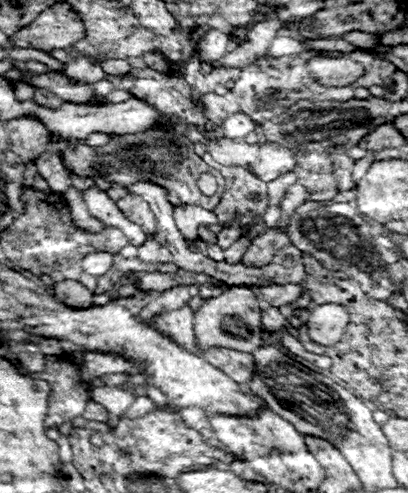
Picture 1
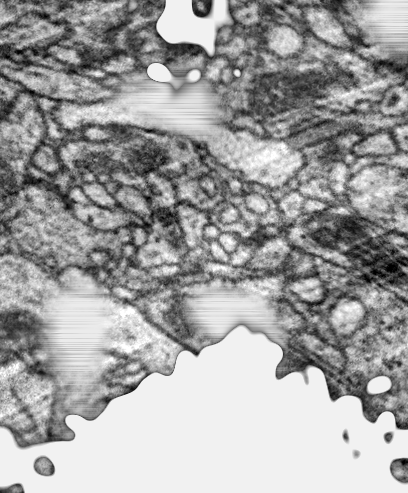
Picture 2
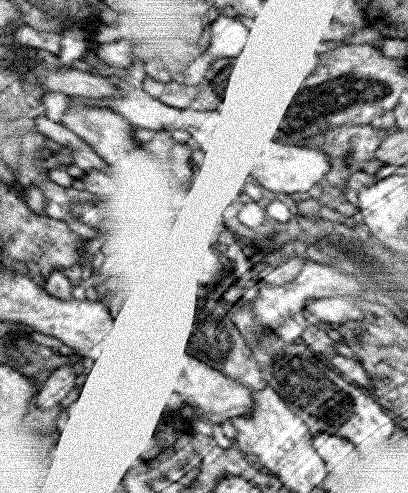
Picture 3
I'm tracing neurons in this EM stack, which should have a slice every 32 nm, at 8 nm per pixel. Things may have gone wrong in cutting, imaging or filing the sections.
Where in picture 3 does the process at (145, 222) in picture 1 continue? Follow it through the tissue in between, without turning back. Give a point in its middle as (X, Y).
(99, 182)

